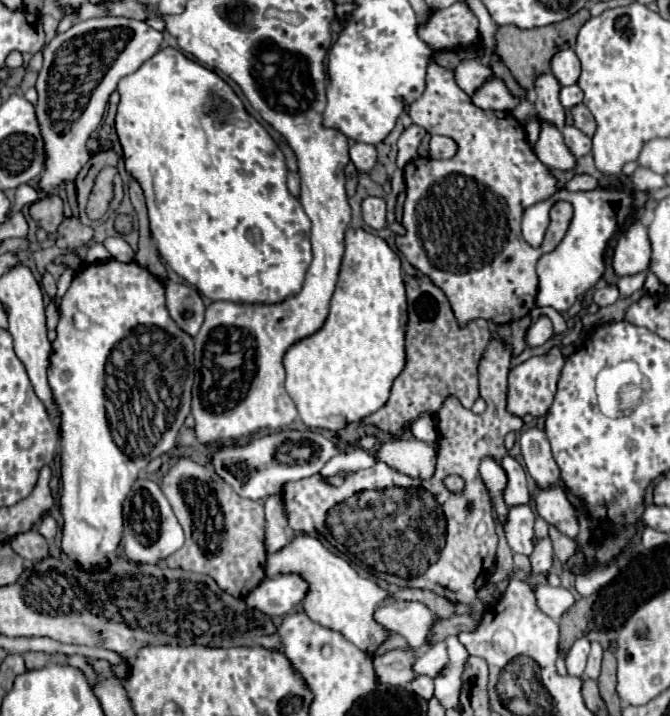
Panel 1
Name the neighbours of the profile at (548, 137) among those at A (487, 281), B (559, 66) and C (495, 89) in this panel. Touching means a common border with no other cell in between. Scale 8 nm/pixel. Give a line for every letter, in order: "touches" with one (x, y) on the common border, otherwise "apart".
A: touches (539, 159)
B: apart
C: apart

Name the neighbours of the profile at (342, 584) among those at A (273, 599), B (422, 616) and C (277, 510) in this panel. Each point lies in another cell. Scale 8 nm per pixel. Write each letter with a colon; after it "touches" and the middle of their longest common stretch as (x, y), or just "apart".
A: touches (308, 588)
B: touches (378, 621)
C: touches (280, 549)

